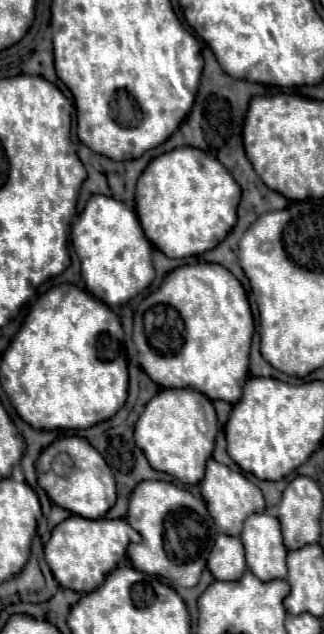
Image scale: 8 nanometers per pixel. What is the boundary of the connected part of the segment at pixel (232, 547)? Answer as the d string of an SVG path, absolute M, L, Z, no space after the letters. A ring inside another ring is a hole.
M219 534L215 540L215 548L207 558L207 568L215 576L215 580L235 582L245 572L245 552L243 544L237 536Z

